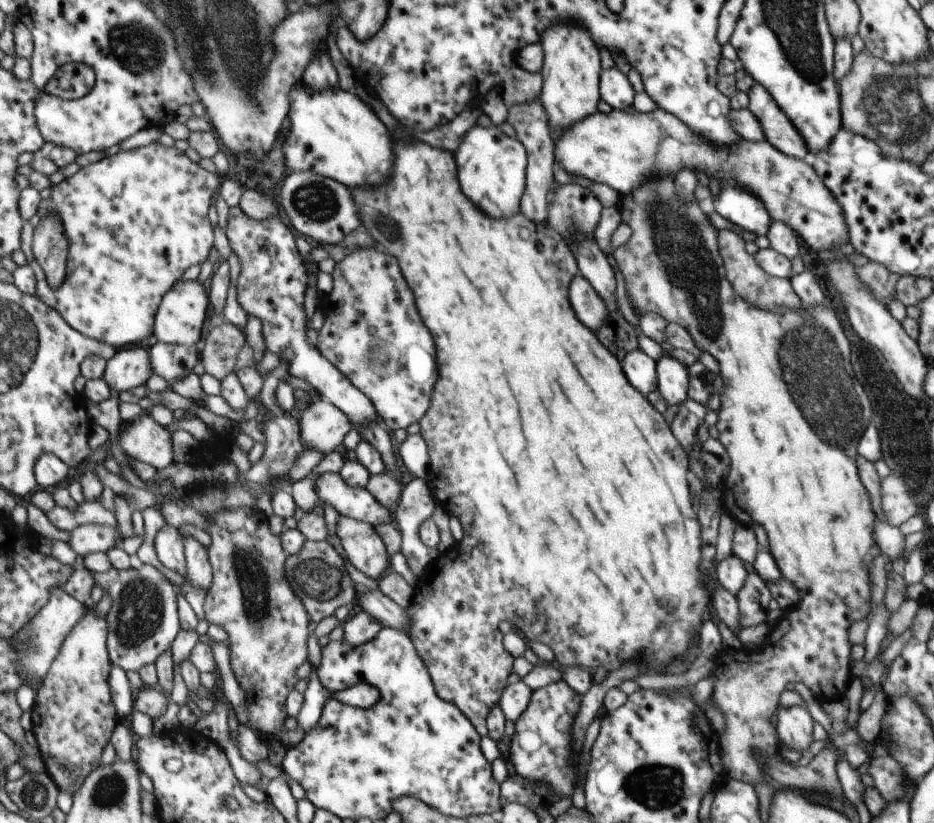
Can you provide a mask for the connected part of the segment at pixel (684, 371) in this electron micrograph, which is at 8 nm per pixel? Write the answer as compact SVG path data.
M663 354L662 358L657 362L659 387L658 392L662 394L662 398L666 400L668 405L680 405L688 398L690 394L690 373L688 366L680 363L667 354Z

